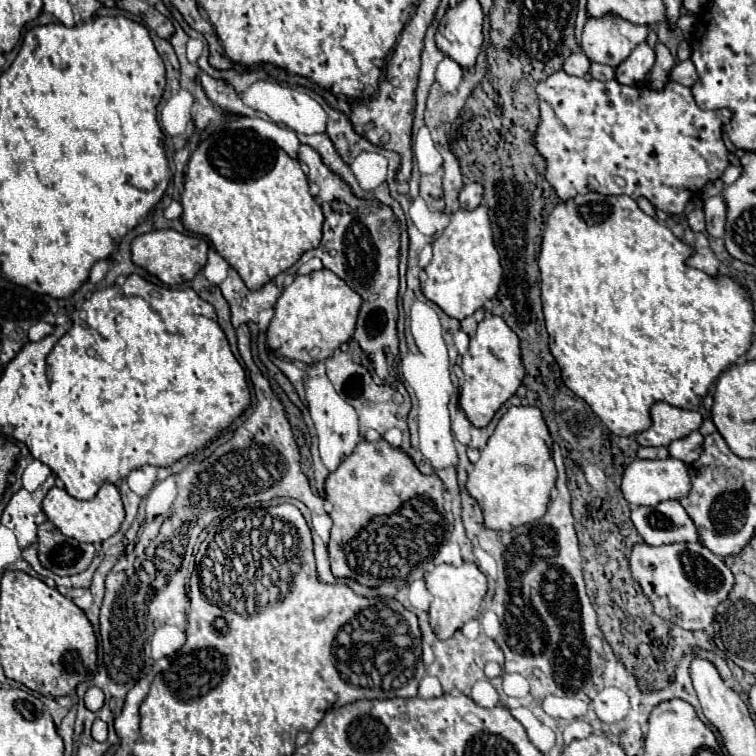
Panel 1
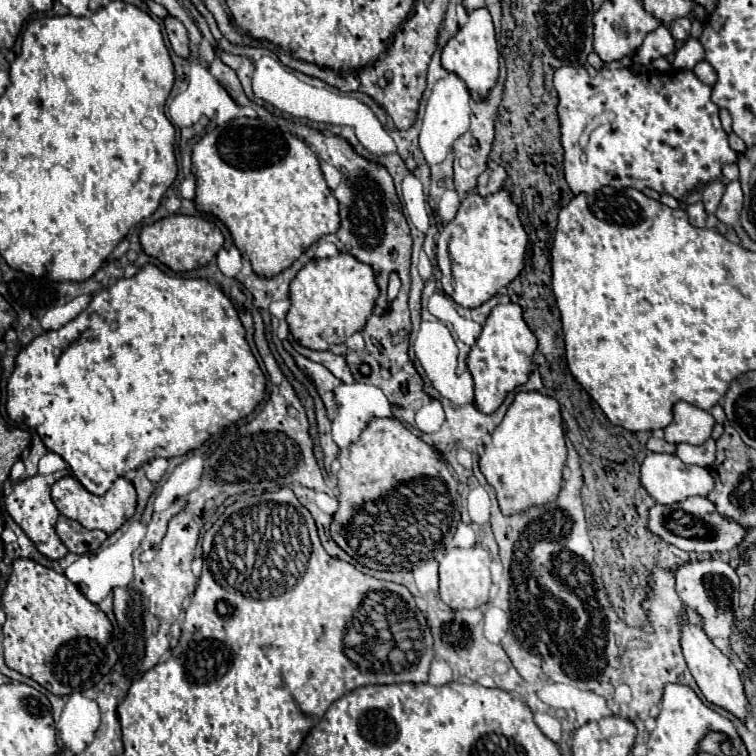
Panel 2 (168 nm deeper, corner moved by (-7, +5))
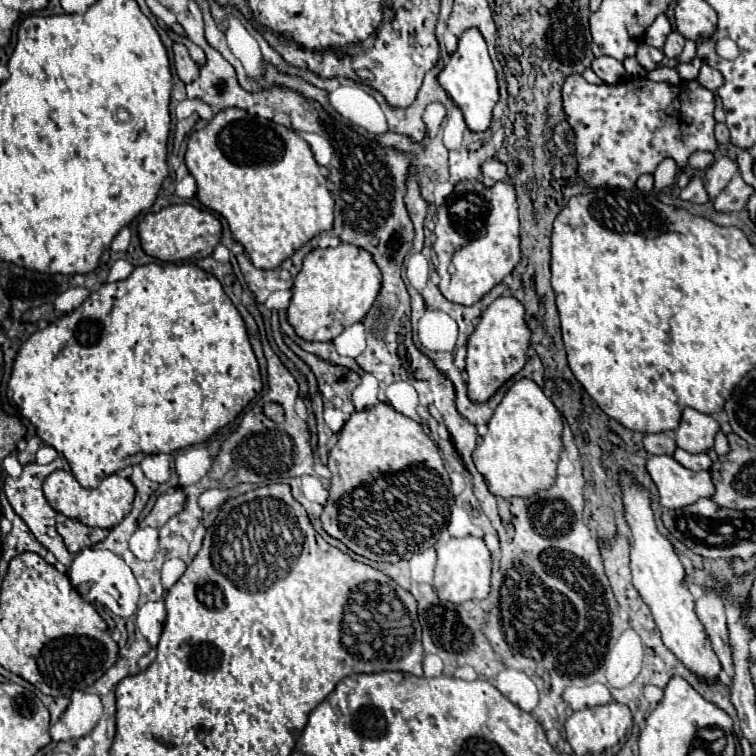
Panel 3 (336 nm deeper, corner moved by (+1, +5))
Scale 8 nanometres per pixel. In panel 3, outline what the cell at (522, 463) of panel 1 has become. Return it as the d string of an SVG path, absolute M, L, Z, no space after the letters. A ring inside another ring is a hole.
M516 381L488 421L488 433L474 449L472 459L476 469L486 479L494 497L532 497L538 491L552 487L556 465L562 451L562 417L542 389L530 381Z

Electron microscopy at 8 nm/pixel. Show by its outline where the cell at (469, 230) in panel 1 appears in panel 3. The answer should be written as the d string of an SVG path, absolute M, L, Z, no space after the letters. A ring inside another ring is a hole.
M460 181L456 183L452 195L446 203L438 209L438 223L436 223L436 245L434 251L438 255L436 271L440 275L440 293L458 305L474 305L482 299L492 287L496 287L520 261L520 225L518 225L518 203L514 195L514 187L498 181L492 187L484 187L480 181ZM458 231L482 231L478 237L472 237L466 245L458 245ZM448 265L454 265L454 271L448 271Z

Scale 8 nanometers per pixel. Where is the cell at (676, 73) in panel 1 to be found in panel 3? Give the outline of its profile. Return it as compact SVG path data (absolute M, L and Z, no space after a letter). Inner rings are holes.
M702 65L700 75L698 75L698 83L700 83L702 87L710 89L710 91L716 91L716 89L722 85L722 75L720 75L716 69L712 69L712 67L708 67L708 65Z

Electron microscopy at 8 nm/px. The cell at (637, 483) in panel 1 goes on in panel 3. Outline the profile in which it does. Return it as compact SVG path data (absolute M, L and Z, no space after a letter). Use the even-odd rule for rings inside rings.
M650 455L646 469L658 487L660 505L666 509L680 509L714 493L708 471L688 471L670 455Z

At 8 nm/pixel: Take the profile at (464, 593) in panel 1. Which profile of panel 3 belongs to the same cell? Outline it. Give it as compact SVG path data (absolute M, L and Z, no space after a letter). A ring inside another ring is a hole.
M462 537L462 539L448 539L442 541L436 549L438 563L434 573L434 585L436 593L442 601L450 601L454 605L460 605L464 601L478 601L486 599L490 593L490 551L486 543L478 537Z

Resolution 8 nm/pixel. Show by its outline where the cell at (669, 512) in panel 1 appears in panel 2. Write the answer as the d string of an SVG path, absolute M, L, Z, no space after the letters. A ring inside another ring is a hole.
M690 497L674 505L654 505L650 509L650 531L684 551L710 555L736 549L748 535L748 529L742 529L736 521L730 521L730 517L722 517L722 513L718 513L714 503L706 497Z

